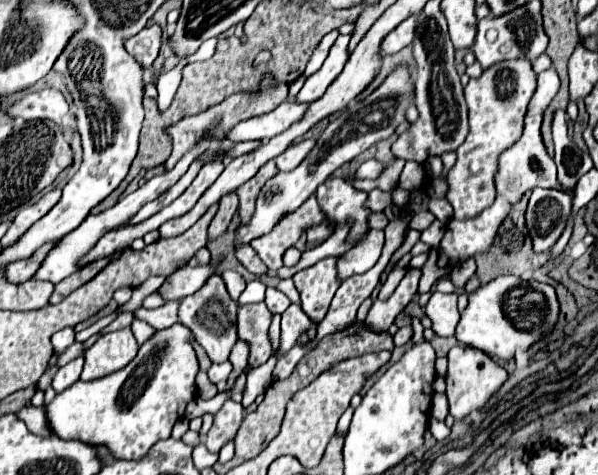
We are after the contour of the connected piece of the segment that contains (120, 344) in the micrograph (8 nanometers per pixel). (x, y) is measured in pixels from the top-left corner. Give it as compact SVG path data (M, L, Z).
M130 327L106 333L90 349L86 349L84 353L86 363L80 379L92 381L122 369L132 361L132 357L136 357L136 351L138 351L138 343Z

